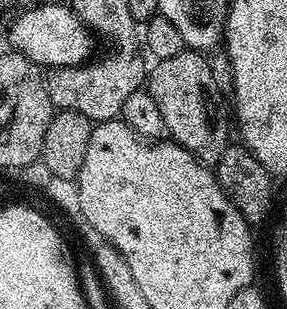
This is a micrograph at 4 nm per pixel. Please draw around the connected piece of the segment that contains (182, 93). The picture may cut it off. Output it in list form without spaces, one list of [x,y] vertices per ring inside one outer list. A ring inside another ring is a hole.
[[[185,49],[182,53],[178,53],[178,57],[155,60],[146,75],[146,89],[150,97],[154,97],[154,102],[158,104],[158,110],[162,113],[167,138],[185,147],[199,163],[215,165],[230,144],[230,138],[228,138],[230,111],[226,106],[225,92],[224,95],[220,92],[220,83],[216,80],[211,65],[204,59],[207,58],[201,52],[195,49]]]

